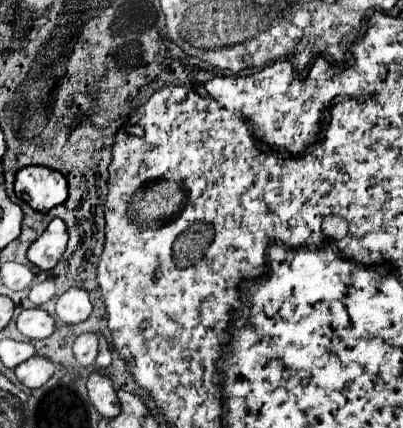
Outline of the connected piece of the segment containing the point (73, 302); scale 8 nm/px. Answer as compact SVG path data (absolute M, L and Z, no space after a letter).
M68 289L58 297L56 315L66 325L78 325L86 321L92 313L92 303L86 289Z

